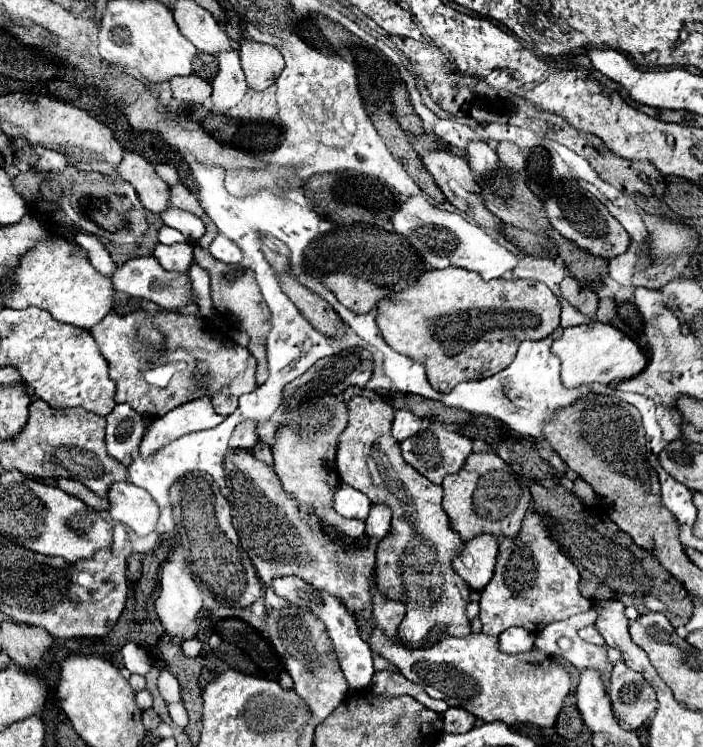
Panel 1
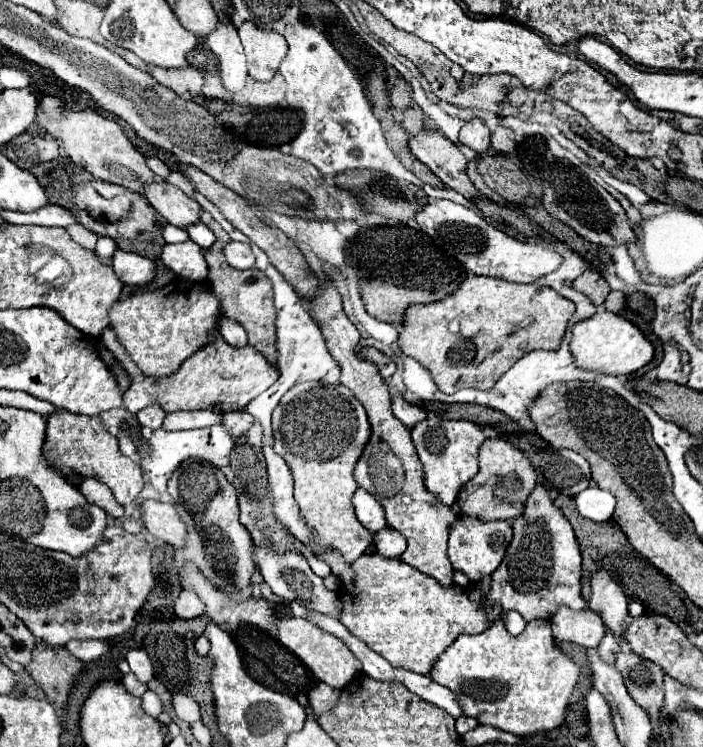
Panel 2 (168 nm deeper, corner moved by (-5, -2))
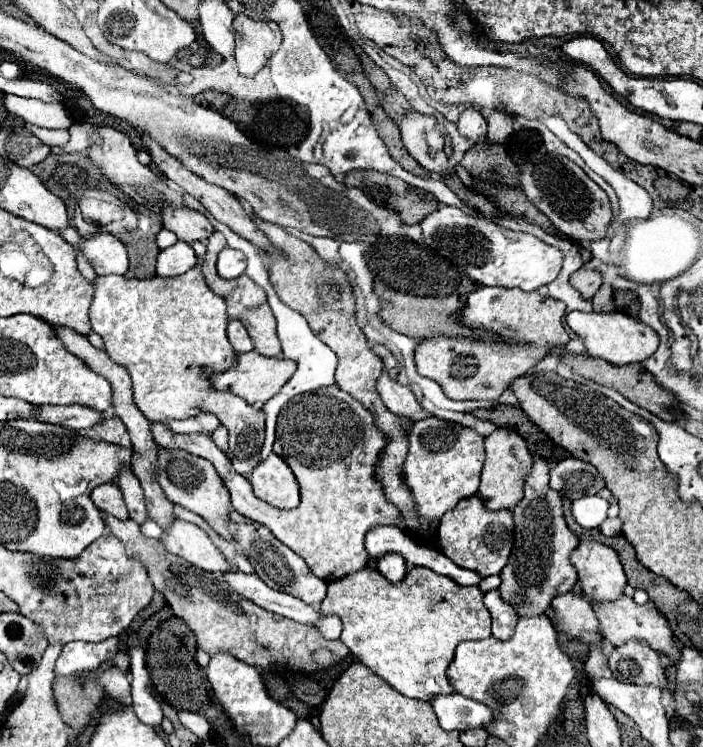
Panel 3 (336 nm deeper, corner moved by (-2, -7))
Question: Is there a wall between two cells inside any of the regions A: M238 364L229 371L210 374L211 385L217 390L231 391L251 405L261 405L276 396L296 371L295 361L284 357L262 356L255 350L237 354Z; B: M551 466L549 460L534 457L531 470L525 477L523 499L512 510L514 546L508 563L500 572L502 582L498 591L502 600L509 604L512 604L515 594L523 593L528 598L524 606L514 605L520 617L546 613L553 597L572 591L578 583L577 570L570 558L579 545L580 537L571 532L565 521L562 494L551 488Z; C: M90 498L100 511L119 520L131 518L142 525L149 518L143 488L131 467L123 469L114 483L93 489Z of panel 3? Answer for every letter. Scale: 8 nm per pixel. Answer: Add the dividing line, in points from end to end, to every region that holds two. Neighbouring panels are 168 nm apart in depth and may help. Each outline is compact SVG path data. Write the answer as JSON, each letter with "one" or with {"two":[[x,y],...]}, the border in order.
{"A":"one","B":"one","C":{"two":[[114,482],[122,494],[130,517]]}}

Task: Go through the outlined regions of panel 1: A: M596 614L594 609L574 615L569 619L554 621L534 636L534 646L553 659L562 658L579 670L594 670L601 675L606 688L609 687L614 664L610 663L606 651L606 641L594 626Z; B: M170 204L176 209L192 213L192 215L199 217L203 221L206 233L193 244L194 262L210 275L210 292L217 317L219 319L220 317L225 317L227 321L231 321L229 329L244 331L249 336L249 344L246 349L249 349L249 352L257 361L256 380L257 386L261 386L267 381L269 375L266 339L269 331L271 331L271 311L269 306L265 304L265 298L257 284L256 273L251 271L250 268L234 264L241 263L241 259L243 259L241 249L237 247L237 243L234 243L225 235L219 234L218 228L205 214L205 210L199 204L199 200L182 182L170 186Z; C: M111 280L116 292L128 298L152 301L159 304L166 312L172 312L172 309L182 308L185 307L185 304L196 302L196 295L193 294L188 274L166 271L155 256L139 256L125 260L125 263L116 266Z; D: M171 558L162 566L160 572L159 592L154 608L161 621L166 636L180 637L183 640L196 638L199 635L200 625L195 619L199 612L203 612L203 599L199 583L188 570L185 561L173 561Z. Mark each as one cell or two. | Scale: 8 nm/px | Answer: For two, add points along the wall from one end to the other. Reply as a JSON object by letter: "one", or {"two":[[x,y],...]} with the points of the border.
{"A":{"two":[[593,626],[591,624],[582,626],[577,631],[577,634],[589,643],[605,646]]},"B":{"two":[[218,234],[211,241],[208,250],[218,260],[233,264]]},"C":"one","D":"one"}

